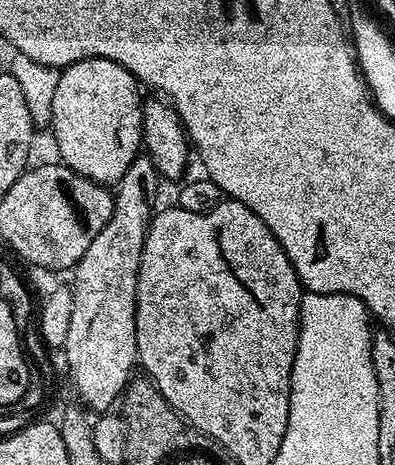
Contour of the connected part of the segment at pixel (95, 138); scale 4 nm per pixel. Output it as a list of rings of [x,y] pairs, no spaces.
[[[83,58],[60,70],[58,88],[54,91],[54,108],[50,133],[56,137],[59,161],[91,182],[115,184],[122,180],[122,172],[130,168],[136,155],[141,153],[142,93],[136,77],[122,64],[105,58]]]

